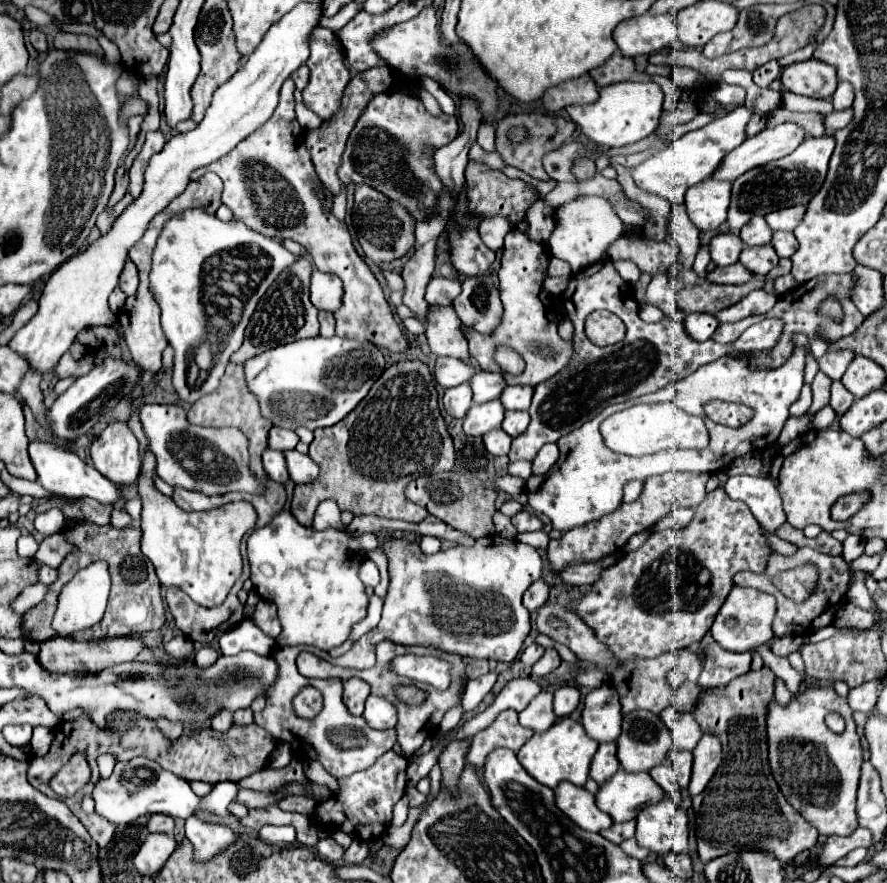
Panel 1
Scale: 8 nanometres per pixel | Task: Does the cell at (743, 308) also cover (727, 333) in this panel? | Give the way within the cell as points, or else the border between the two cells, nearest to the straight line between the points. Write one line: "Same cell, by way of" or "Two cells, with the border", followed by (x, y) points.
Two cells, with the border (719, 323), (738, 322), (752, 315), (762, 315)

